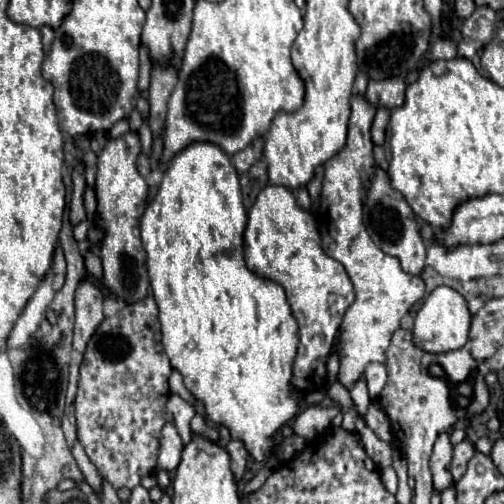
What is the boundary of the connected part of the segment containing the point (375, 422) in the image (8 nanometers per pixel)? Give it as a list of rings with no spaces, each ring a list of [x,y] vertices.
[[[371,403],[369,405],[369,411],[367,411],[367,417],[365,417],[365,423],[367,427],[383,441],[393,441],[393,435],[391,435],[391,423],[385,415],[385,411],[381,411],[381,407],[377,403]]]

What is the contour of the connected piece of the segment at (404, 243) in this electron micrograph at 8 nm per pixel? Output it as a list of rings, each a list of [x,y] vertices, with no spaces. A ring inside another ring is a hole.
[[[375,165],[375,173],[371,177],[371,187],[369,187],[369,193],[365,199],[365,209],[363,209],[363,221],[365,221],[365,227],[367,227],[373,243],[377,243],[377,247],[381,247],[381,251],[385,251],[387,255],[397,257],[401,261],[403,271],[409,271],[411,275],[419,275],[423,271],[425,245],[417,231],[415,215],[413,215],[411,207],[405,203],[403,195],[391,187],[387,173],[379,165]]]

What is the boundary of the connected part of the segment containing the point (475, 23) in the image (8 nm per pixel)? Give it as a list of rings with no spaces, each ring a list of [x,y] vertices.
[[[477,7],[469,19],[463,21],[461,27],[461,43],[459,55],[471,59],[479,49],[483,49],[489,39],[493,39],[497,27],[497,15],[491,7]]]

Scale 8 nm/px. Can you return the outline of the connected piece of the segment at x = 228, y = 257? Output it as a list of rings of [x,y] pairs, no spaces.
[[[191,143],[185,149],[181,149],[181,153],[177,153],[165,175],[163,181],[159,185],[159,191],[155,195],[155,199],[149,203],[149,207],[145,209],[143,217],[141,217],[141,239],[143,239],[143,247],[147,251],[147,271],[149,271],[149,283],[153,289],[153,297],[157,301],[159,307],[159,323],[161,323],[161,341],[165,347],[165,353],[171,359],[173,369],[177,369],[183,375],[183,383],[185,387],[191,391],[191,395],[195,399],[199,399],[205,405],[207,417],[213,423],[223,423],[229,427],[231,437],[233,439],[241,439],[247,447],[247,451],[257,459],[263,461],[263,457],[267,457],[273,449],[273,437],[277,435],[277,431],[299,411],[297,401],[289,395],[289,383],[291,383],[291,369],[293,369],[293,359],[297,353],[297,343],[299,343],[299,335],[297,335],[297,321],[291,315],[289,303],[285,299],[285,291],[279,283],[259,277],[257,273],[253,273],[251,269],[247,269],[245,259],[243,259],[243,231],[247,225],[247,211],[243,207],[243,195],[241,195],[241,185],[239,185],[239,175],[229,159],[229,155],[215,143]]]

